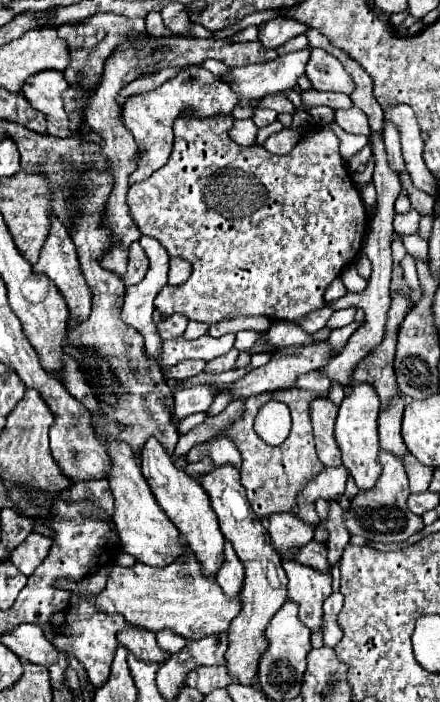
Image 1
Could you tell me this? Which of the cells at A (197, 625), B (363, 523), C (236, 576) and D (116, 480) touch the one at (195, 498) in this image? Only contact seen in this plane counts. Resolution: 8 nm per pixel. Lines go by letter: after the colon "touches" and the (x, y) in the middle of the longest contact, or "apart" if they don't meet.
A: touches (200, 563)
B: apart
C: touches (220, 558)
D: touches (156, 499)

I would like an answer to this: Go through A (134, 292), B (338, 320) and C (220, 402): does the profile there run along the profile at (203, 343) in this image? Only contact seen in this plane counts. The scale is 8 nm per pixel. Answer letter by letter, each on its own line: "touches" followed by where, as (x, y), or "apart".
A: touches (161, 357)
B: apart
C: apart

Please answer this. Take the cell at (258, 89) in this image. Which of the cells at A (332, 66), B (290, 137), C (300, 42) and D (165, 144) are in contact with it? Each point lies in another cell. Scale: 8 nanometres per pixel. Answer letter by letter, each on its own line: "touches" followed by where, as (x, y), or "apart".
A: touches (307, 61)
B: apart
C: touches (293, 52)
D: touches (233, 92)

